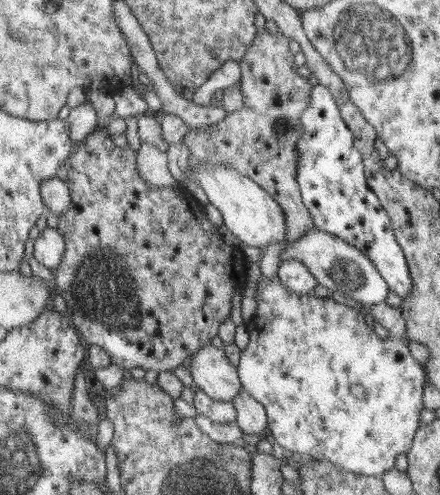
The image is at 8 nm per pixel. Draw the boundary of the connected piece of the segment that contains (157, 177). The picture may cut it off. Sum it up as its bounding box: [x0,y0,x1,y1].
[137,142,176,188]

